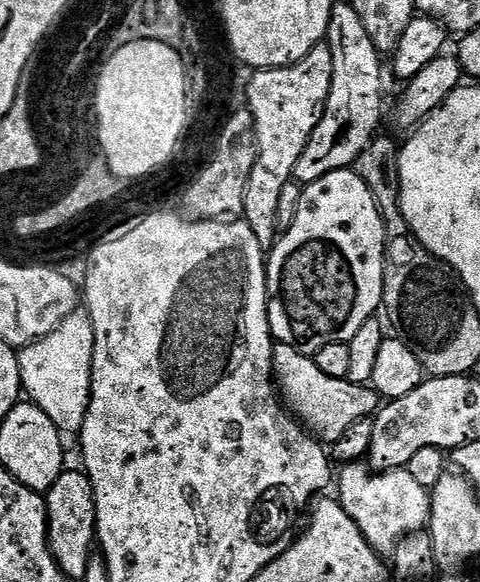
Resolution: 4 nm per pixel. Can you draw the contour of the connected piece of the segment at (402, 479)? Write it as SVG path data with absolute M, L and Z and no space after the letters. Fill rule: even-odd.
M359 461L345 464L341 470L336 475L336 498L379 555L393 556L405 535L417 535L429 524L430 491L422 488L407 469L379 471Z

